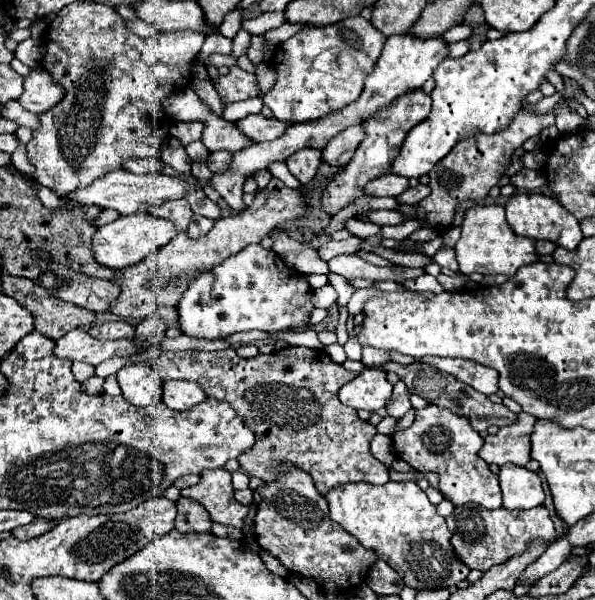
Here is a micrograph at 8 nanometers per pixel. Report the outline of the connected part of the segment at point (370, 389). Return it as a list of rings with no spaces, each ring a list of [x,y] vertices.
[[[363,369],[353,381],[339,389],[339,399],[353,409],[379,411],[391,399],[391,391],[393,385],[387,381],[385,371]]]

